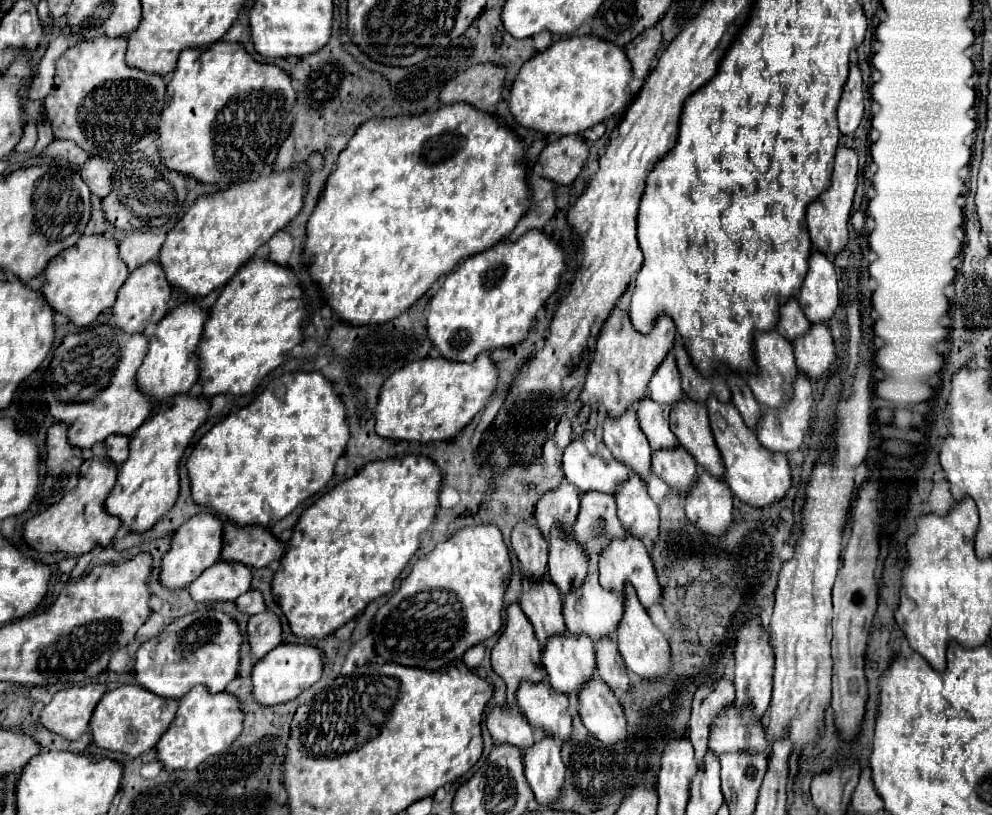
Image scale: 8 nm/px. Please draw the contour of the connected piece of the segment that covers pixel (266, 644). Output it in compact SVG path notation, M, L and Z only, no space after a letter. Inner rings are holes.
M274 612L254 614L248 622L250 652L256 660L264 658L272 648L282 644L282 622Z

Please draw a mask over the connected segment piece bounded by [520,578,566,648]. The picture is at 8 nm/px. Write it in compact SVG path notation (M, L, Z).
M548 578L524 590L520 596L520 606L532 622L542 648L546 646L548 638L566 632L562 616L562 598L558 590L548 582Z

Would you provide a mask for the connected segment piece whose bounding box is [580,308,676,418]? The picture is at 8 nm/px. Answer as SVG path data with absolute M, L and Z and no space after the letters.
M614 308L604 322L600 338L596 342L594 360L588 366L586 382L580 392L580 402L584 406L604 410L610 418L620 418L620 414L624 414L628 406L636 406L648 396L648 382L670 352L674 340L676 330L674 322L668 316L662 316L650 334L636 334L634 326L628 322L628 314L620 312L620 308Z

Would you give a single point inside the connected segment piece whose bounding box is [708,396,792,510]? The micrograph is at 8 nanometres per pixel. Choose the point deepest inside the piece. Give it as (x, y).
(759, 477)

